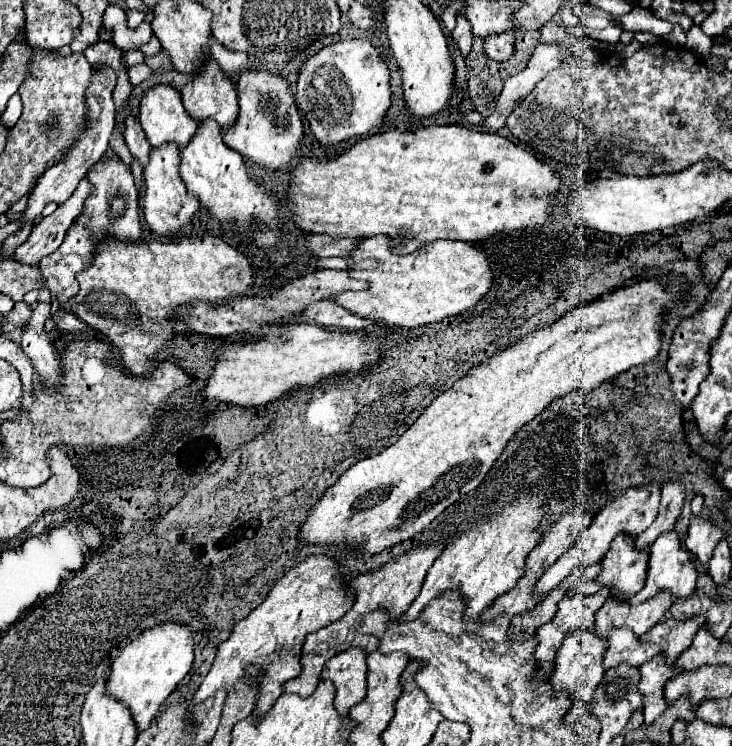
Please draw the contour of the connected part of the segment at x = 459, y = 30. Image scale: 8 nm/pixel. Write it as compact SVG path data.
M457 18L457 26L455 30L451 32L453 36L453 42L457 44L461 56L467 56L471 52L471 42L473 42L473 36L471 36L471 28L469 28L469 22L465 18Z

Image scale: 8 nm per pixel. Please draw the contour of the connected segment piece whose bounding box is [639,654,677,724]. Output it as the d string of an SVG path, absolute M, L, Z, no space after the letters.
M657 654L649 662L645 662L641 668L641 682L639 690L643 694L643 706L645 706L645 724L651 724L657 716L663 714L667 702L665 702L665 682L673 676L677 676L677 666L669 666L665 662L665 654Z

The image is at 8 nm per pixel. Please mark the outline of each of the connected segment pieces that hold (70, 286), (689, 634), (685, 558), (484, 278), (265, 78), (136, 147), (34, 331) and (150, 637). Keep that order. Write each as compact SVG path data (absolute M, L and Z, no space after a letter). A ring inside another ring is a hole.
M101 158L97 166L91 166L89 174L85 176L91 182L91 192L85 200L81 216L75 220L75 224L69 228L63 244L49 256L41 258L39 268L45 278L45 288L55 292L59 298L61 308L67 306L69 298L77 294L77 282L75 274L85 270L93 262L93 254L97 248L97 242L105 236L115 236L119 240L135 240L139 238L141 226L139 226L139 206L137 206L137 188L131 176L129 166L121 158Z
M699 614L697 618L687 618L677 622L675 618L667 618L647 630L641 636L641 642L655 642L661 644L663 652L667 654L667 662L673 664L677 656L687 650L695 638L695 632L705 624L705 614Z
M669 532L669 534L661 534L653 546L649 548L651 558L649 558L649 572L647 572L647 582L643 586L641 592L637 592L629 602L633 606L645 602L647 598L655 596L661 590L671 590L675 598L687 598L689 594L695 592L695 580L697 580L697 564L691 558L691 554L681 546L681 538L677 532Z
M371 236L363 238L347 256L347 270L353 278L367 280L369 288L365 292L341 292L335 298L335 304L341 308L375 322L385 322L387 326L403 326L403 328L415 328L431 322L441 322L447 316L457 316L469 308L473 308L491 288L493 284L493 272L491 266L481 250L477 250L471 244L455 242L455 240L435 240L429 242L429 250L421 248L413 254L399 256L391 252L389 238L387 236Z
M243 70L237 80L239 114L229 130L223 130L223 142L241 156L261 164L269 170L289 170L291 160L303 138L303 124L295 106L293 92L283 76L267 70Z
M127 112L127 116L125 116L125 142L127 142L129 150L131 150L131 154L135 158L139 158L139 162L145 166L149 162L151 144L147 142L139 120L135 116L131 116L131 112Z
M49 302L37 304L31 318L21 326L19 346L23 348L25 356L35 366L37 378L41 382L45 382L47 386L57 386L57 382L63 378L63 374L61 374L59 354L53 348L51 338L45 332L45 320L49 316L49 310L51 310Z
M163 622L149 630L143 630L133 638L113 662L113 672L107 682L107 694L123 700L133 714L137 730L145 730L163 700L177 688L193 666L193 632L187 624Z

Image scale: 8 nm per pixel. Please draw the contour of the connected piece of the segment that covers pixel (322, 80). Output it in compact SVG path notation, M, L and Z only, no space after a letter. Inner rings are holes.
M341 40L303 62L297 74L295 98L321 144L363 136L379 126L389 108L389 68L367 40Z

